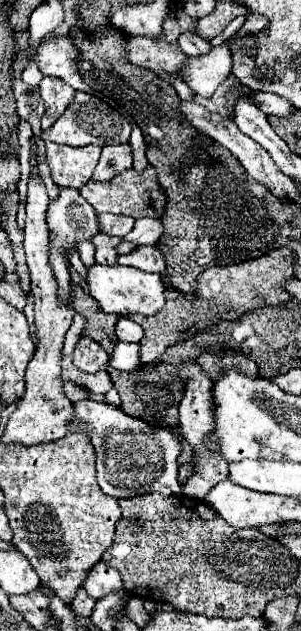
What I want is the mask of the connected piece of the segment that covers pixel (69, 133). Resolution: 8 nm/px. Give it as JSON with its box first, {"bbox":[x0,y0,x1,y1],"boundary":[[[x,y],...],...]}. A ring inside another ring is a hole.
{"bbox":[42,90,132,146],"boundary":[[[80,90],[76,92],[76,98],[66,108],[66,112],[52,124],[52,128],[48,132],[42,132],[42,138],[46,142],[68,144],[68,146],[88,146],[88,144],[106,146],[106,144],[128,144],[130,132],[132,132],[130,122],[118,110],[114,110],[100,98]]]}

